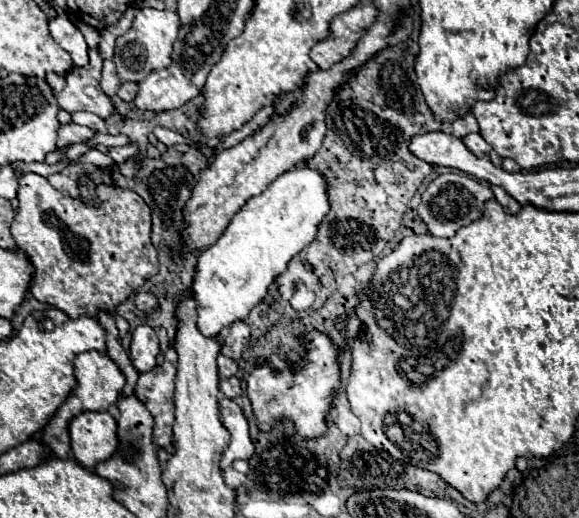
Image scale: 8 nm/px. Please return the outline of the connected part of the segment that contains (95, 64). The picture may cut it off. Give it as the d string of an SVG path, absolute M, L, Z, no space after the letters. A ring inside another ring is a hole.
M88 51L90 63L86 67L74 67L66 77L66 87L56 93L58 105L68 113L90 111L102 119L112 115L114 105L110 97L100 89L102 57L98 51Z

